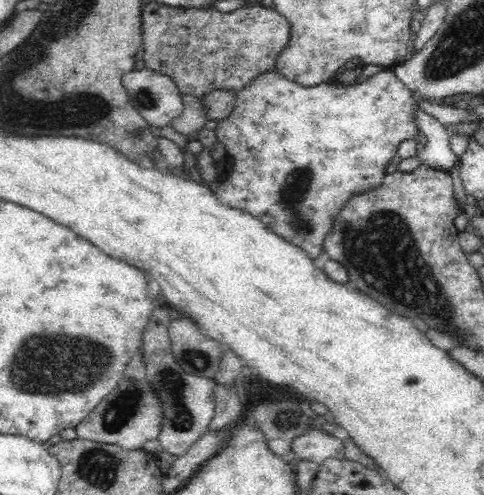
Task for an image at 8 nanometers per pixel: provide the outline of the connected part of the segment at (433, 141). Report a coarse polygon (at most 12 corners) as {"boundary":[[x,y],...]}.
{"boundary":[[418,103],[417,132],[428,145],[401,160],[397,170],[429,166],[456,175],[459,160],[449,130]]}

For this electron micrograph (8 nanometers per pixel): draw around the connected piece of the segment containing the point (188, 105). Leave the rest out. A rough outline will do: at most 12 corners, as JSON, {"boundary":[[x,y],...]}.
{"boundary":[[183,95],[172,128],[191,141],[210,120],[202,97]]}

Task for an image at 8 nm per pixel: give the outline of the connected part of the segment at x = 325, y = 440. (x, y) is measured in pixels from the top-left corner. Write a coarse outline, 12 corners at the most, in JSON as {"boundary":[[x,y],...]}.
{"boundary":[[315,426],[290,444],[295,460],[344,459],[343,440]]}

